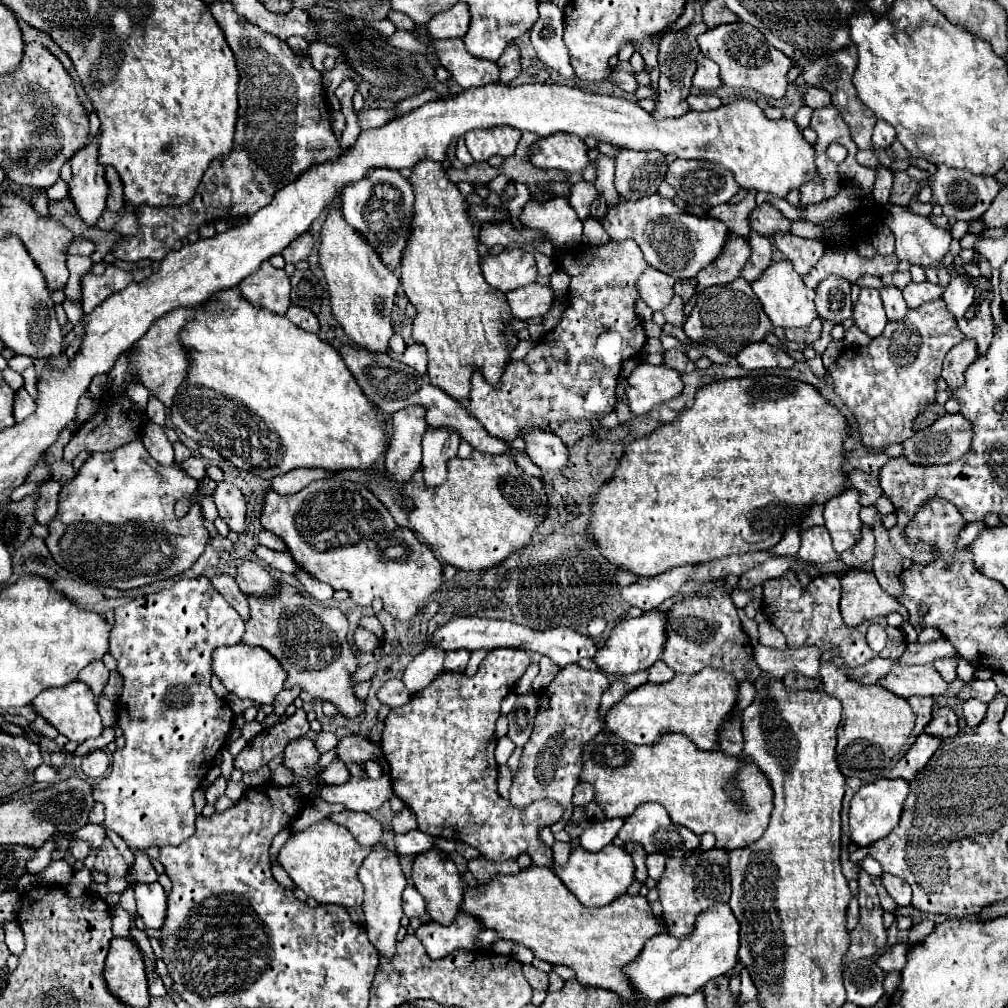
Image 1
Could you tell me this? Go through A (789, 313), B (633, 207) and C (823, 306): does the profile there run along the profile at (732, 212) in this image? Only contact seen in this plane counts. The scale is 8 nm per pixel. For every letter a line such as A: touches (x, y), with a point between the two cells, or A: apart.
A: apart
B: touches (720, 220)
C: apart

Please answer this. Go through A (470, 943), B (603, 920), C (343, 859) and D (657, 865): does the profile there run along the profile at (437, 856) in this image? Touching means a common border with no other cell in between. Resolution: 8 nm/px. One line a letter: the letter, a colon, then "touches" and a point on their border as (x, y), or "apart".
A: touches (450, 922)
B: touches (463, 897)
C: apart
D: apart

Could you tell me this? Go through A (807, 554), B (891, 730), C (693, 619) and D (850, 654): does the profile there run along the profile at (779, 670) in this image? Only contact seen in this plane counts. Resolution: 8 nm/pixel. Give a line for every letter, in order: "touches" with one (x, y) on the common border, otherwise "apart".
A: apart
B: touches (819, 673)
C: touches (756, 660)
D: touches (806, 646)

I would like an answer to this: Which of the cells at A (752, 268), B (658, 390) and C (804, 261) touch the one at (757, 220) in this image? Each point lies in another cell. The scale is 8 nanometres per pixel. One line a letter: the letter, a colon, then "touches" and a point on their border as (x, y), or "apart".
A: touches (761, 234)
B: apart
C: touches (780, 232)

